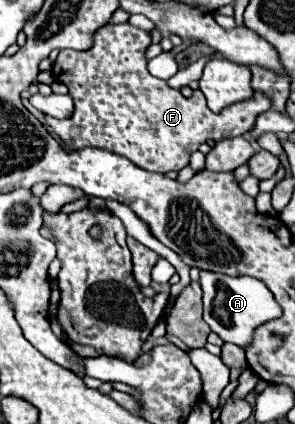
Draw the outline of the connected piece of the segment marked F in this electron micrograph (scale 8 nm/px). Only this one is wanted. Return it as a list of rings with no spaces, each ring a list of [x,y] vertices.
[[[124,23],[100,29],[100,33],[96,33],[94,47],[88,51],[60,51],[52,73],[70,89],[74,113],[64,121],[50,117],[48,125],[62,142],[72,149],[87,146],[104,148],[130,157],[134,165],[146,171],[168,173],[184,169],[190,163],[190,155],[202,141],[220,141],[248,133],[248,129],[254,127],[256,117],[272,107],[270,97],[254,91],[250,99],[224,107],[218,115],[212,113],[200,89],[186,99],[166,81],[148,73],[144,51],[150,43],[152,37],[148,31]]]

